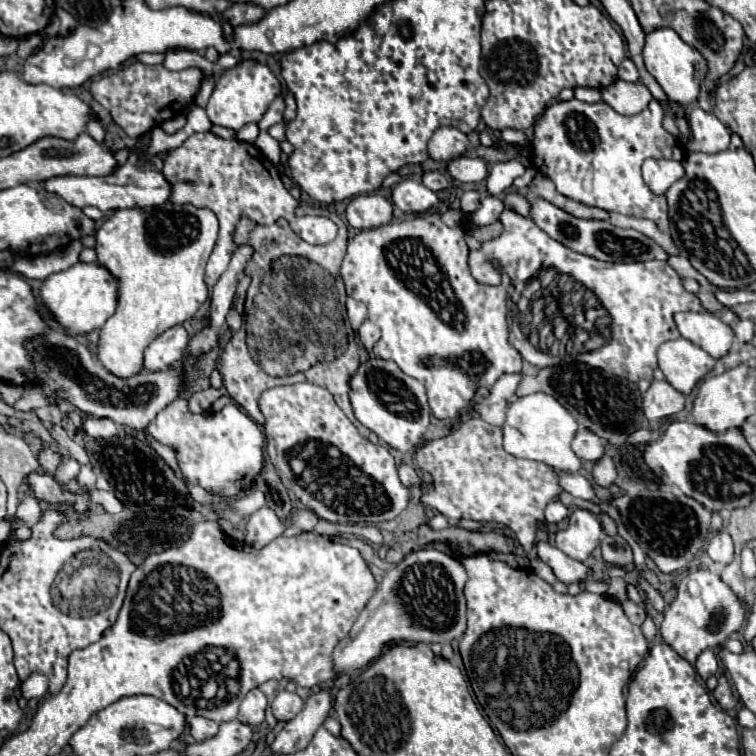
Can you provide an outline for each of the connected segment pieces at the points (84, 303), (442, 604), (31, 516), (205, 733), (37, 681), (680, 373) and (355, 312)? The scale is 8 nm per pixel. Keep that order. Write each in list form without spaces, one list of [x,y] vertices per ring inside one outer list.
[[[78,262],[62,272],[50,274],[40,288],[40,300],[54,320],[72,336],[84,336],[102,328],[106,318],[116,310],[116,280],[100,264]]]
[[[434,548],[416,550],[386,572],[376,594],[360,612],[350,634],[338,642],[332,652],[334,672],[338,676],[366,668],[386,646],[396,642],[448,644],[462,638],[466,630],[466,572],[458,560]]]
[[[26,494],[20,500],[18,510],[16,510],[16,520],[20,522],[20,526],[14,530],[20,540],[30,538],[30,526],[40,520],[40,512],[42,512],[42,508],[40,508],[38,500],[32,494]]]
[[[192,718],[190,720],[190,734],[196,742],[202,742],[202,740],[208,740],[212,736],[216,736],[218,732],[218,724],[214,720],[208,720],[208,718]]]
[[[32,674],[26,682],[22,682],[24,698],[42,698],[48,692],[48,678],[40,674]]]
[[[686,338],[664,342],[658,348],[658,368],[664,372],[666,382],[682,394],[690,394],[714,364],[712,356]]]
[[[354,298],[346,300],[346,310],[348,310],[348,320],[352,330],[358,330],[360,324],[366,320],[366,306]]]

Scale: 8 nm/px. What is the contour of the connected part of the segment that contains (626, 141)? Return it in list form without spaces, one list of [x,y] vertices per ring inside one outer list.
[[[572,98],[570,102],[556,102],[554,106],[544,110],[544,114],[538,118],[534,126],[532,166],[540,174],[548,176],[556,184],[556,190],[566,198],[608,212],[618,212],[636,218],[650,218],[656,222],[660,230],[666,230],[668,228],[666,196],[654,196],[652,190],[644,184],[640,174],[640,166],[644,158],[684,158],[682,142],[662,128],[662,118],[664,112],[658,100],[652,100],[642,112],[634,116],[622,116],[604,102],[586,104],[576,98]]]

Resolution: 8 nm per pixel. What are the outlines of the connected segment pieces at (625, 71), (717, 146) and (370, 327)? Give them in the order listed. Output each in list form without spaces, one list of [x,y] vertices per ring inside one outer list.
[[[624,60],[618,66],[618,78],[624,80],[624,82],[638,82],[638,70],[636,70],[632,60]]]
[[[694,108],[688,114],[688,124],[690,124],[690,132],[692,132],[688,150],[716,154],[716,152],[722,152],[728,148],[730,132],[714,114],[704,112],[702,108]]]
[[[366,320],[364,324],[362,324],[362,328],[358,330],[358,336],[360,336],[360,342],[364,344],[364,348],[370,352],[372,350],[372,346],[378,342],[378,338],[380,338],[380,330],[378,330],[378,326],[374,326],[370,320]]]

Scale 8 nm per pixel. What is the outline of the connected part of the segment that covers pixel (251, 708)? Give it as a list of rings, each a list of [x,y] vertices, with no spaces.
[[[250,690],[246,694],[246,698],[242,700],[240,704],[240,716],[238,720],[244,722],[244,724],[250,724],[250,726],[256,726],[256,724],[262,724],[264,722],[264,712],[268,708],[268,698],[258,690]]]

